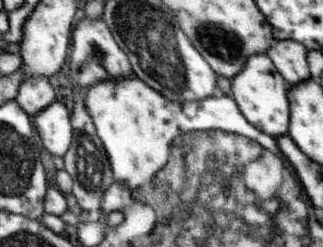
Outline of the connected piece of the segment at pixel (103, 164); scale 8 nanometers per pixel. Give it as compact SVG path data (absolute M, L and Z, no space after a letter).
M73 91L74 109L71 115L71 126L73 129L73 138L68 152L64 154L64 166L66 172L72 177L73 194L77 198L77 203L81 210L87 210L93 215L100 211L102 198L107 188L112 186L112 167L105 151L103 142L98 138L93 120L90 118L85 107L85 95L80 91Z

